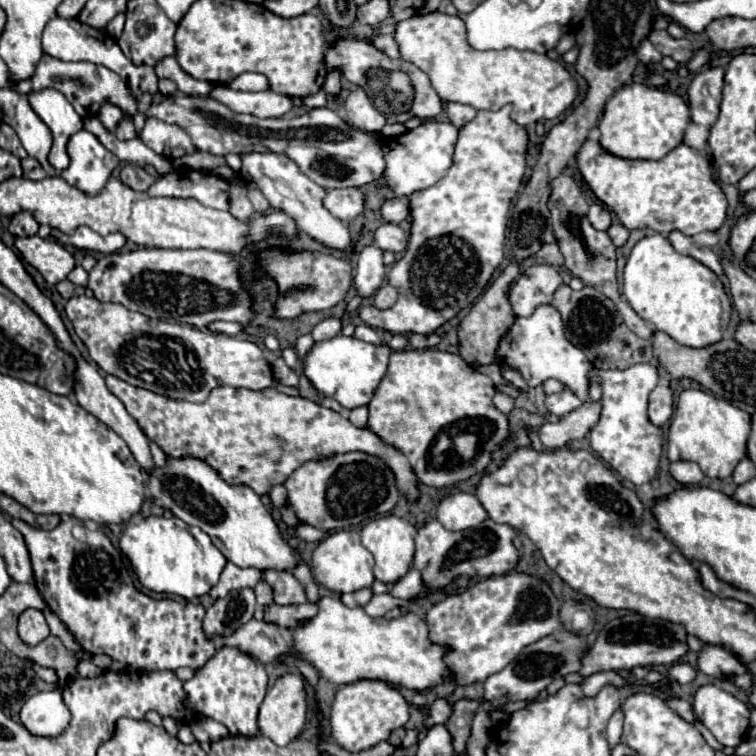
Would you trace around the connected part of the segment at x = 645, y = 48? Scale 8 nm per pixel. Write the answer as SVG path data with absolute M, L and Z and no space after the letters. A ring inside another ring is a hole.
M642 40L640 48L638 48L638 58L644 64L658 64L662 60L662 54L652 46L650 40Z

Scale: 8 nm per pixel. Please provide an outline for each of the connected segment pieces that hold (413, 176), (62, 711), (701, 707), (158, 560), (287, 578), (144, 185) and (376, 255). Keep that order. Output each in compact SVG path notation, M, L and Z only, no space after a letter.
M424 120L418 128L404 132L398 138L390 140L390 156L386 158L386 180L390 188L398 196L410 196L418 190L426 190L434 186L452 166L454 156L454 144L458 138L458 128L450 122L438 122L438 120Z
M60 690L38 692L20 710L20 722L36 736L58 736L70 722Z
M714 684L702 686L694 696L694 714L722 746L736 748L744 742L750 724L750 710L730 692Z
M148 516L130 522L118 544L128 556L134 574L144 588L158 594L174 594L184 600L194 600L208 594L226 566L224 554L212 544L212 540L200 528L188 526L180 518Z
M266 570L264 580L274 588L274 602L276 604L304 604L306 602L304 588L292 576L292 572Z
M132 162L124 164L124 168L120 170L120 180L126 186L130 186L132 190L140 190L140 192L146 192L150 188L150 184L156 182L154 176L150 176L142 166L132 164Z
M364 246L364 250L358 256L356 262L356 276L354 276L354 286L362 298L368 298L378 290L384 282L386 268L382 262L382 250L376 246Z

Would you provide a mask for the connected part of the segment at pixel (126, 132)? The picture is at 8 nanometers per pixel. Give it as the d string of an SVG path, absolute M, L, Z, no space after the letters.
M124 118L122 124L118 124L116 128L116 136L122 138L122 140L130 140L130 138L136 138L136 130L134 130L134 124L132 124L132 118Z

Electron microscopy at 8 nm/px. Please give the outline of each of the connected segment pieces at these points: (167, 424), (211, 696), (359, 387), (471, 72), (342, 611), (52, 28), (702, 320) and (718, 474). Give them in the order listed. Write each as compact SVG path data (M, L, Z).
M106 376L108 390L122 400L128 414L140 424L148 440L158 444L172 458L196 458L214 468L228 484L250 486L256 494L268 494L272 486L284 484L288 476L308 460L344 452L366 452L386 460L396 474L398 488L414 500L418 480L408 460L388 444L382 444L368 428L356 428L344 414L324 408L306 398L292 398L276 388L248 390L218 386L206 402L188 402L160 396L156 392L130 386L128 382Z
M224 646L220 648L206 664L204 668L198 668L194 678L184 682L184 690L188 694L188 704L196 708L200 714L224 724L232 736L244 734L244 736L256 736L256 714L258 706L266 694L268 688L268 674L264 670L264 664L252 658L250 654Z
M338 334L330 340L314 342L314 346L302 358L302 372L320 394L334 398L344 408L352 410L358 406L366 406L372 400L374 388L386 374L390 354L392 354L392 350L388 344L374 346L374 344L368 344L354 336L346 338L346 336Z
M430 12L426 16L412 16L410 20L398 22L394 38L398 40L402 58L416 64L420 70L424 70L430 76L432 86L440 94L442 100L468 104L476 110L500 110L502 106L510 104L512 106L510 118L520 126L558 118L572 106L572 102L578 96L578 84L572 78L572 74L558 60L550 60L546 54L520 52L514 48L486 50L486 52L470 48L470 44L466 42L464 22L458 16L448 16L440 12Z
M336 596L320 598L318 602L320 612L314 620L298 626L292 630L292 642L294 652L300 652L302 658L310 660L310 664L316 666L322 678L334 684L354 684L360 680L382 680L392 686L404 686L408 690L428 690L442 682L454 682L454 672L444 662L444 656L448 654L448 646L434 644L428 638L428 626L426 620L422 620L414 612L404 612L398 618L372 618L362 608L348 608L342 604Z
M54 18L50 20L50 24L46 24L44 28L44 36L42 36L42 50L58 60L86 60L92 64L102 64L106 68L110 68L112 72L116 72L118 76L122 76L122 80L126 80L132 88L132 92L158 92L158 78L154 76L154 70L150 66L136 66L130 58L126 58L122 54L122 50L118 48L118 42L106 32L106 30L98 30L98 28L90 28L78 20L66 20L66 18Z
M662 234L644 236L632 248L626 268L624 268L622 294L640 318L650 322L656 330L672 336L678 344L686 344L690 348L706 348L706 346L722 340L722 334L730 320L730 308L728 308L726 294L722 290L722 282L718 280L718 276L710 268L700 264L698 260L678 254L672 248L672 244L668 242L668 238L664 238Z
M684 390L678 398L676 414L668 432L668 458L670 462L692 460L708 478L728 478L732 476L736 464L748 456L746 444L750 424L750 414L728 404L726 400L702 390Z

